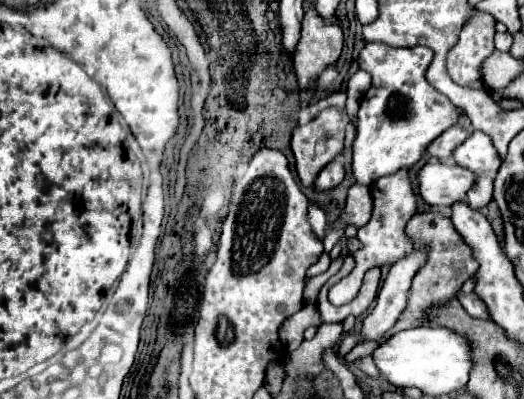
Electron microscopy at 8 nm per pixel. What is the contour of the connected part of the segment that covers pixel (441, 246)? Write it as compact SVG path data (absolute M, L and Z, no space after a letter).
M436 210L418 212L412 218L412 222L406 224L406 234L410 234L410 238L414 238L414 248L426 246L426 266L422 266L422 270L418 270L418 274L414 276L412 288L410 288L410 300L408 300L408 306L406 306L408 310L402 312L394 330L388 332L384 338L390 338L398 330L416 328L418 322L422 322L424 310L428 306L442 304L442 302L450 300L452 296L456 296L456 292L460 290L464 280L470 278L478 270L478 262L474 260L470 246L466 246L462 236L454 230L454 224L450 222L450 218L438 214Z

